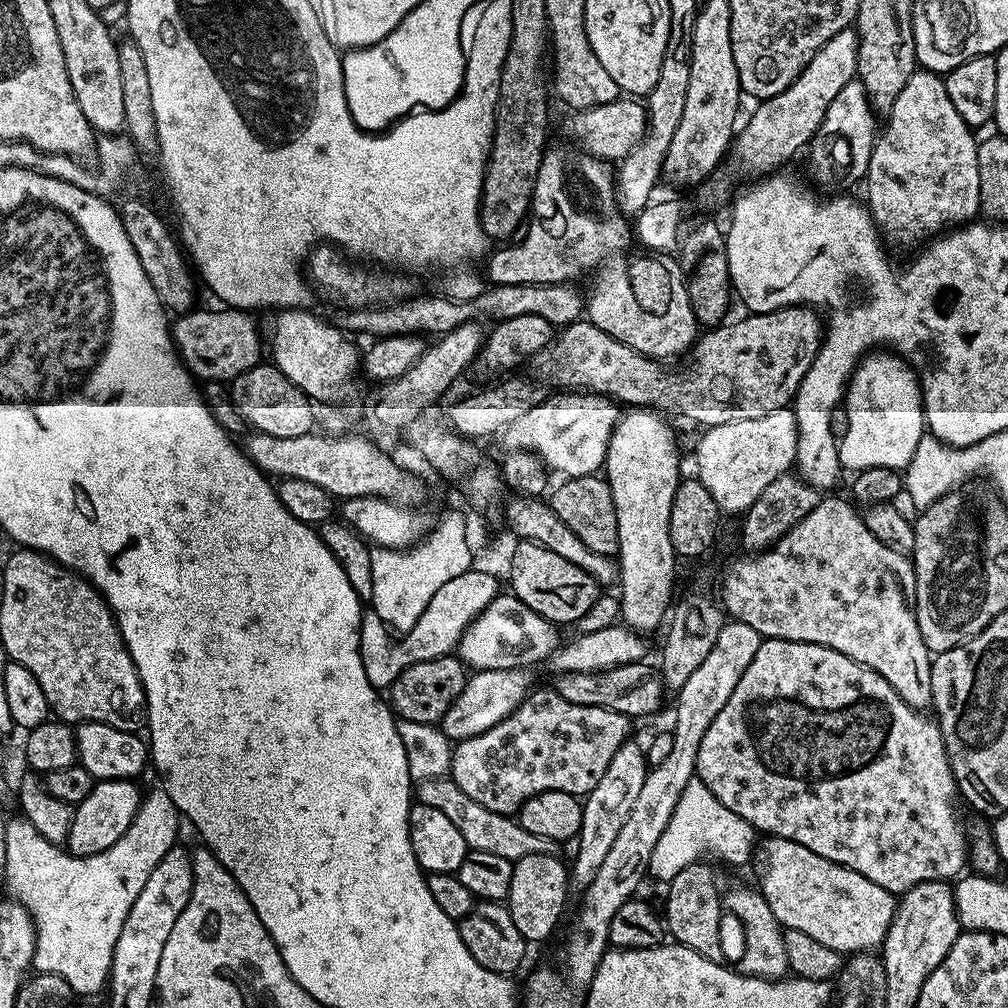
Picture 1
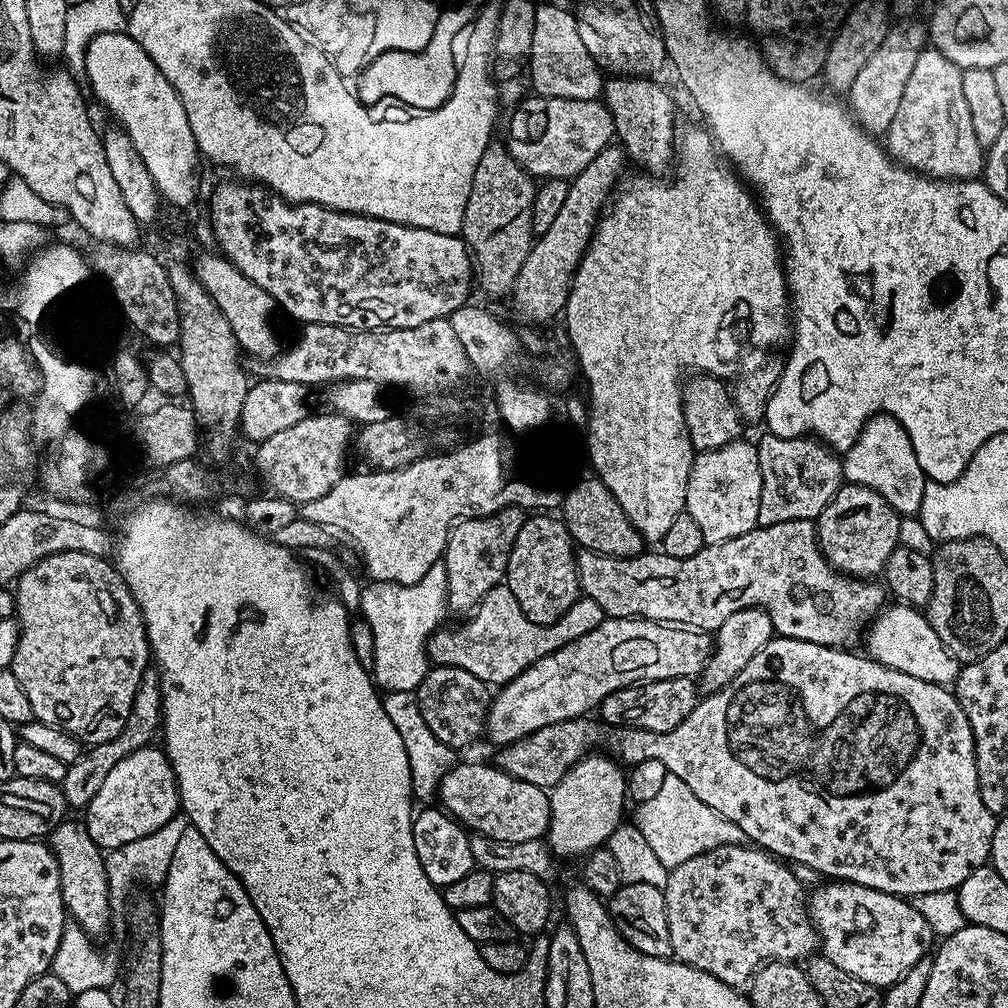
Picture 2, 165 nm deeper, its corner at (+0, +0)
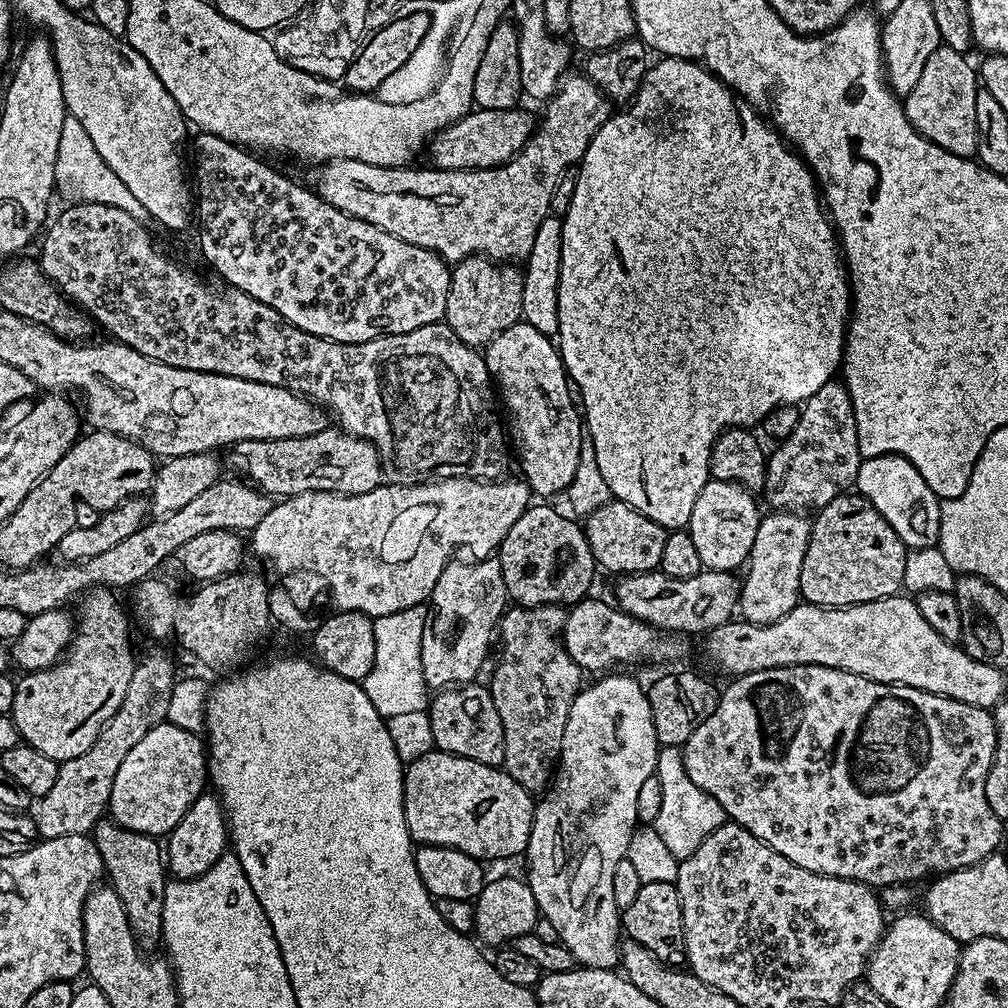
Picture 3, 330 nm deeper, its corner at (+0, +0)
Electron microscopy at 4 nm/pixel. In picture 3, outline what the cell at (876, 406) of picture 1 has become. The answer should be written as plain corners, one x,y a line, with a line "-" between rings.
891,452
890,454
861,459
854,488
859,495
865,496
871,502
874,510
878,510
878,514
882,514
882,518
886,518
886,522
890,522
894,534
898,534
898,538
905,548
916,549
939,545
940,505
942,501
939,496
934,494
934,490
930,490
930,486
926,486
926,478
922,478
922,474
918,474
918,470
906,458

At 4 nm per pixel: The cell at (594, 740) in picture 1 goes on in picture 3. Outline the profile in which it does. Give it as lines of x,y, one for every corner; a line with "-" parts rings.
813,664
775,668
774,670
758,670
745,676
735,677
731,683
732,685
728,689
723,689
720,692
720,700
716,703
714,714
710,714
710,718
706,718
706,722
702,722
702,726
698,726
698,730
694,730
694,734
690,734
690,738
682,745
684,769
690,774
690,780
694,782
694,786
706,790
706,794
710,794
710,798
714,798
720,803
725,817
731,823
740,824
746,830
750,830
750,834
754,834
754,838
758,838
762,842
766,842
766,846
778,850
778,854
782,854
782,858
790,858
790,862
794,862
794,866
802,866
802,870
810,870
814,874
826,874
827,876
856,880
859,884
869,886
911,885
912,880
925,879
924,881
927,881
929,878
935,878
959,868
972,868
999,849
996,847
1000,844
1002,821
994,814
994,810
990,810
990,802
986,802
986,778
990,774
990,766
996,749
996,717
989,709
970,706
966,702
958,702
954,698
930,694
910,686
874,682
870,678
862,678
862,674
850,674
846,670
838,670
830,666
814,666

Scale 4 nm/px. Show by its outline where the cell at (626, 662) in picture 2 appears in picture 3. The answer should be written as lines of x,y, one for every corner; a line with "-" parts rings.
904,594
887,596
874,602
862,602
849,608
823,608
817,604
801,602
794,610
790,610
790,614
778,618
778,622
751,624
746,619
733,618
727,624
712,629
703,640
705,654
722,671
729,672
729,677
732,678
758,670
813,664
846,670
850,674
862,674
862,678
870,678
874,682
910,686
989,710
995,709
1006,696
1005,673
987,660
975,660
960,644
946,642
946,638
942,638
942,634
937,634
930,627
930,622
922,618
915,599

